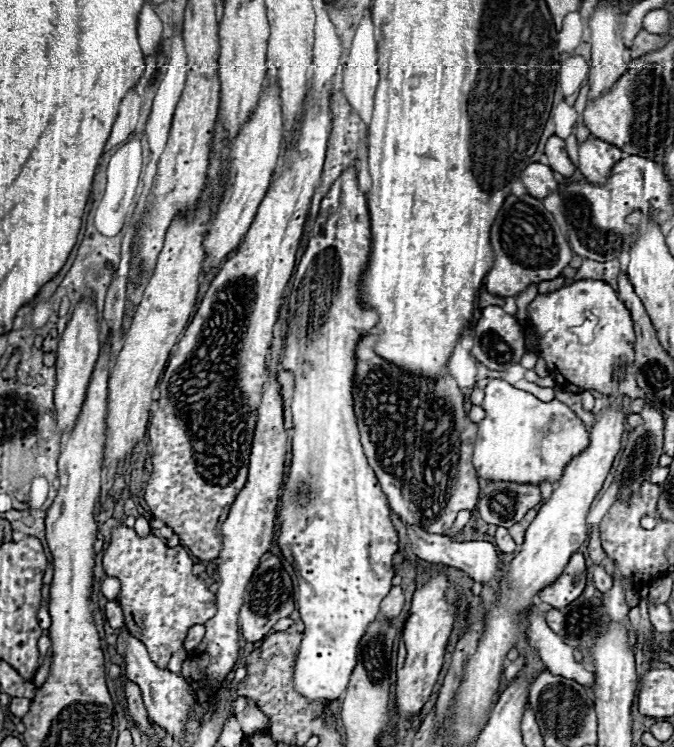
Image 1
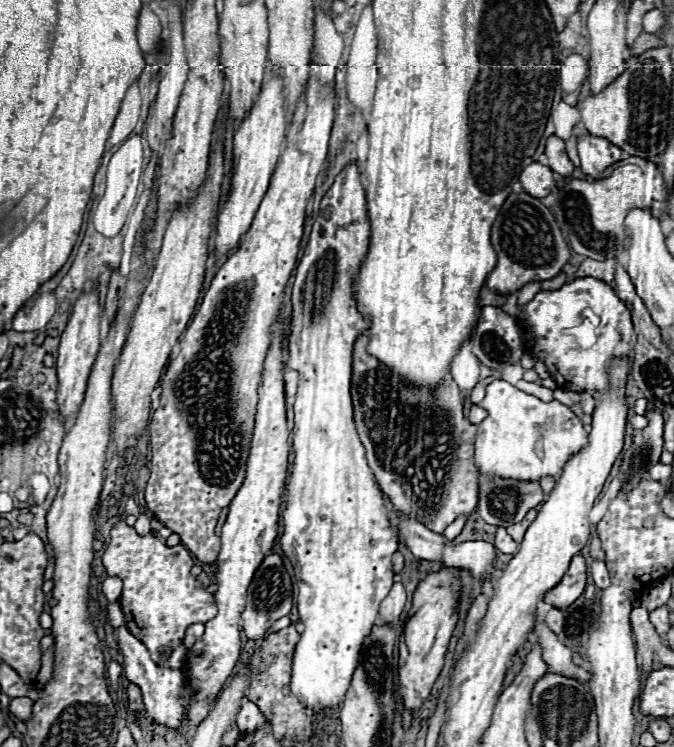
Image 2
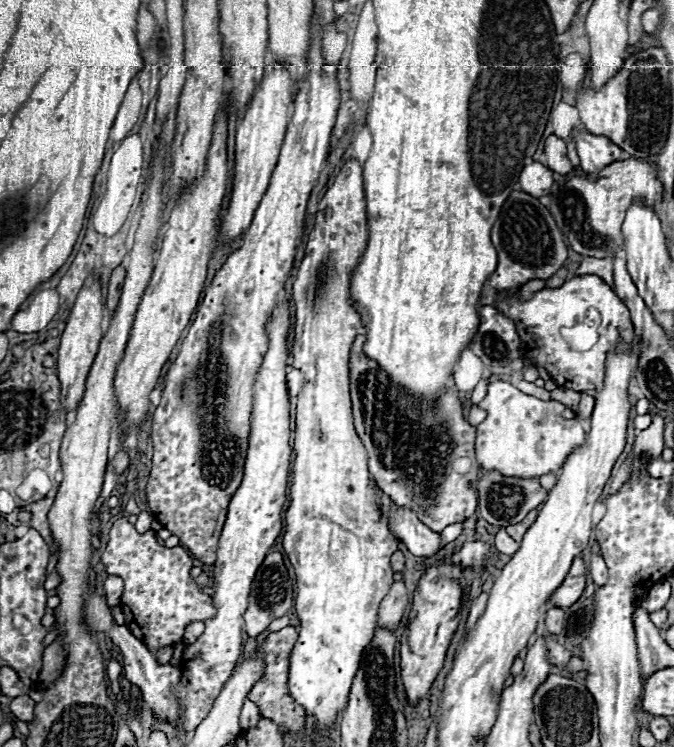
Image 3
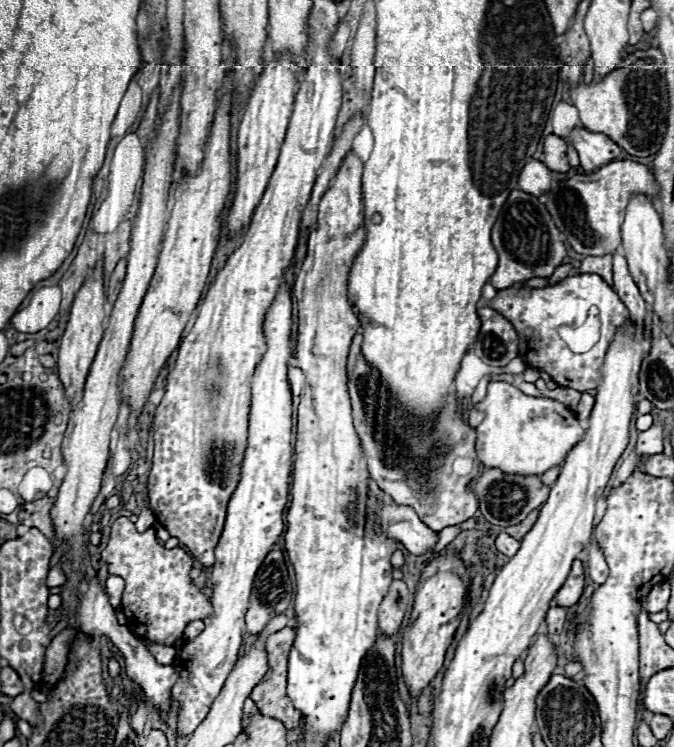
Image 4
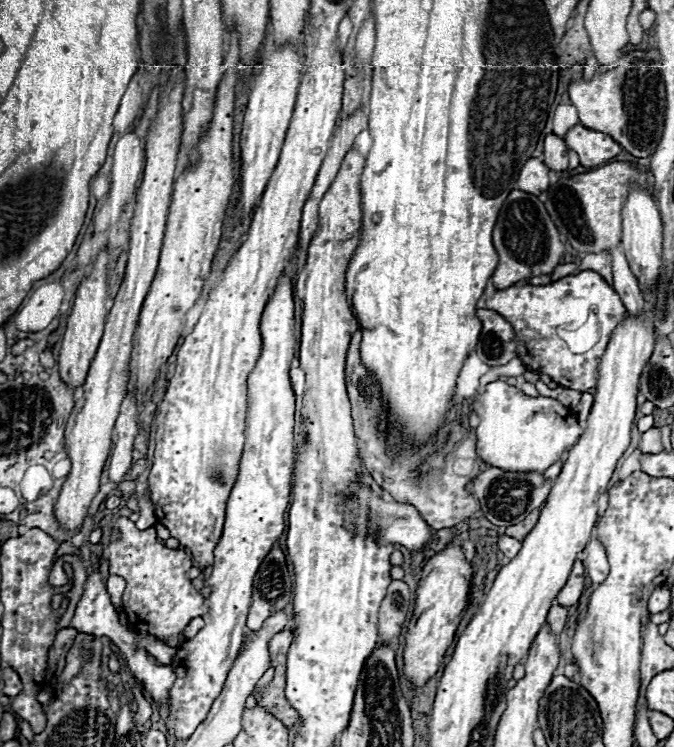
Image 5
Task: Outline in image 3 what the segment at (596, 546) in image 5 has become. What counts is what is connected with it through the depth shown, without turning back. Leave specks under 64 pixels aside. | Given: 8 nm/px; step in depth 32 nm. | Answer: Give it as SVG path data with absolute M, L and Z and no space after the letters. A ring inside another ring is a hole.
M594 552L590 554L590 576L592 576L596 586L606 584L606 580L608 580L608 568L604 564L604 558L600 554L594 554Z

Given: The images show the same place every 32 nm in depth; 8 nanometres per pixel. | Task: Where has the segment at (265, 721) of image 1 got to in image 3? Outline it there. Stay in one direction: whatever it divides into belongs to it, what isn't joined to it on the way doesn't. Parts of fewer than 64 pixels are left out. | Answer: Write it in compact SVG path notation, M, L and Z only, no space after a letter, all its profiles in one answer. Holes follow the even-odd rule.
M248 698L245 699L241 714L240 714L240 728L242 731L251 728L260 720L261 714L259 712L258 707L253 702L250 702Z

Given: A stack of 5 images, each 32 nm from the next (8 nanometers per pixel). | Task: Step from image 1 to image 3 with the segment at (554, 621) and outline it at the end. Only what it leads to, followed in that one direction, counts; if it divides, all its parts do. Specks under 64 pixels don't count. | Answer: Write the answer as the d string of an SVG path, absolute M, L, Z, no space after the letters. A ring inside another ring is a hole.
M552 606L552 608L546 612L544 622L546 622L546 630L548 630L550 634L560 634L566 623L566 613L562 608Z

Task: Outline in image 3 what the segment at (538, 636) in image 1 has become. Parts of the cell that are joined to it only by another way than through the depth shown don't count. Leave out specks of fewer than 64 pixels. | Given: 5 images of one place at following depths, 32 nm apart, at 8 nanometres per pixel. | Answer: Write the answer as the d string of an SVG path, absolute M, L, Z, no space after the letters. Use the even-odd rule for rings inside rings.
M546 632L544 634L544 638L546 638L546 644L548 644L548 650L550 650L550 660L552 660L552 664L556 666L556 668L566 668L566 664L568 664L568 660L570 660L570 652L568 650L564 650L558 642L554 642L554 638Z

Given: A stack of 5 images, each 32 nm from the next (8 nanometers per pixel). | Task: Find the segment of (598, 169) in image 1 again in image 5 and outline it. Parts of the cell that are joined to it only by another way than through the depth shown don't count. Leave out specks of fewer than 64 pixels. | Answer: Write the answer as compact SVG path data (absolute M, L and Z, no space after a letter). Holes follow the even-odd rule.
M582 124L572 126L566 132L564 142L570 150L574 150L580 156L580 164L588 170L598 166L598 164L606 164L608 160L618 156L622 150L620 144L614 142L608 134L588 130Z

